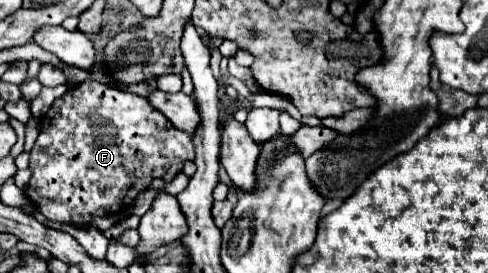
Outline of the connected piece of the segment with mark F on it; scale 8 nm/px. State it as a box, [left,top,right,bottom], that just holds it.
[25,79,195,227]

